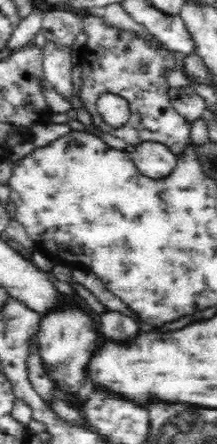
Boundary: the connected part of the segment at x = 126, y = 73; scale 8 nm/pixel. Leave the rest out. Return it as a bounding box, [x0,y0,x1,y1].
[80,16,190,154]

